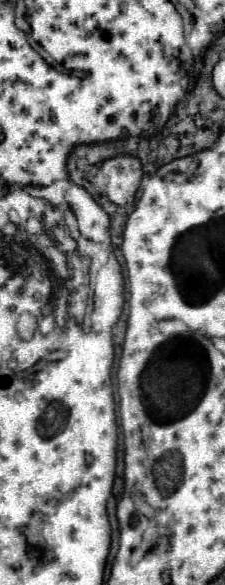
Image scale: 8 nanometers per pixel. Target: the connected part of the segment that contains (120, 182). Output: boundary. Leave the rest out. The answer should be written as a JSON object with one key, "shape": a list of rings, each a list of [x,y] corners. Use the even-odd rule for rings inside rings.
{"shape":[[[117,156],[111,158],[107,162],[103,162],[101,172],[107,176],[107,196],[111,202],[115,202],[117,206],[125,206],[133,200],[143,170],[141,170],[141,162],[133,156]]]}

